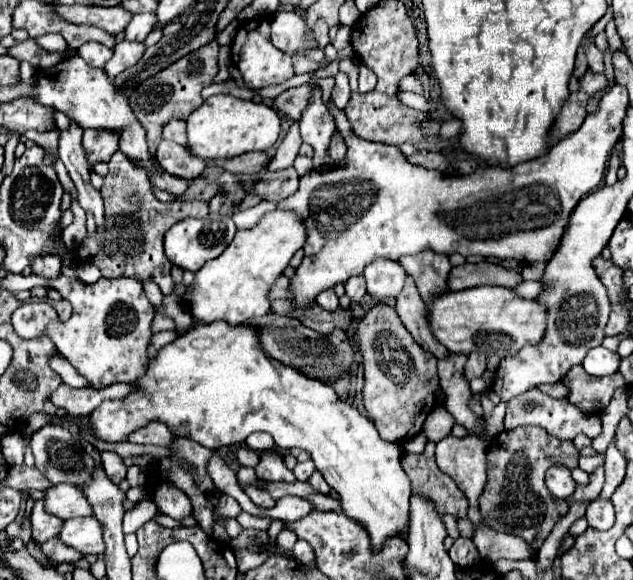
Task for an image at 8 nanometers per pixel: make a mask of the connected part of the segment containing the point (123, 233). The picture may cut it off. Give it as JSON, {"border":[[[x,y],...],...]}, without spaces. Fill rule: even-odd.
{"border":[[[115,151],[109,161],[109,173],[105,177],[115,177],[115,187],[109,187],[109,205],[105,207],[107,219],[107,239],[113,245],[113,261],[93,261],[103,277],[135,277],[139,281],[153,281],[161,287],[163,295],[173,291],[171,281],[171,263],[163,253],[163,235],[165,231],[185,217],[207,217],[209,203],[201,201],[175,201],[161,203],[153,195],[153,185],[141,167],[133,167],[129,157],[123,151]],[[131,193],[139,193],[143,197],[143,207],[135,209],[127,201]]]}

